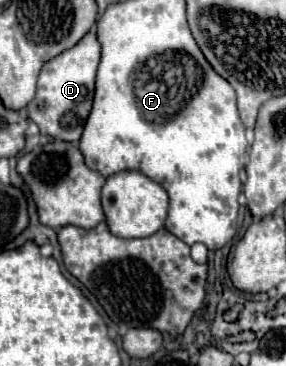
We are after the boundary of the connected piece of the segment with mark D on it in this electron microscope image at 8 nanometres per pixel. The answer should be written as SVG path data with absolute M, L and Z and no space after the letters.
M91 28L73 48L49 60L37 80L37 94L29 102L29 118L39 126L41 134L61 138L65 142L79 142L85 120L91 112L95 74L101 60L101 44L97 40L95 28Z

